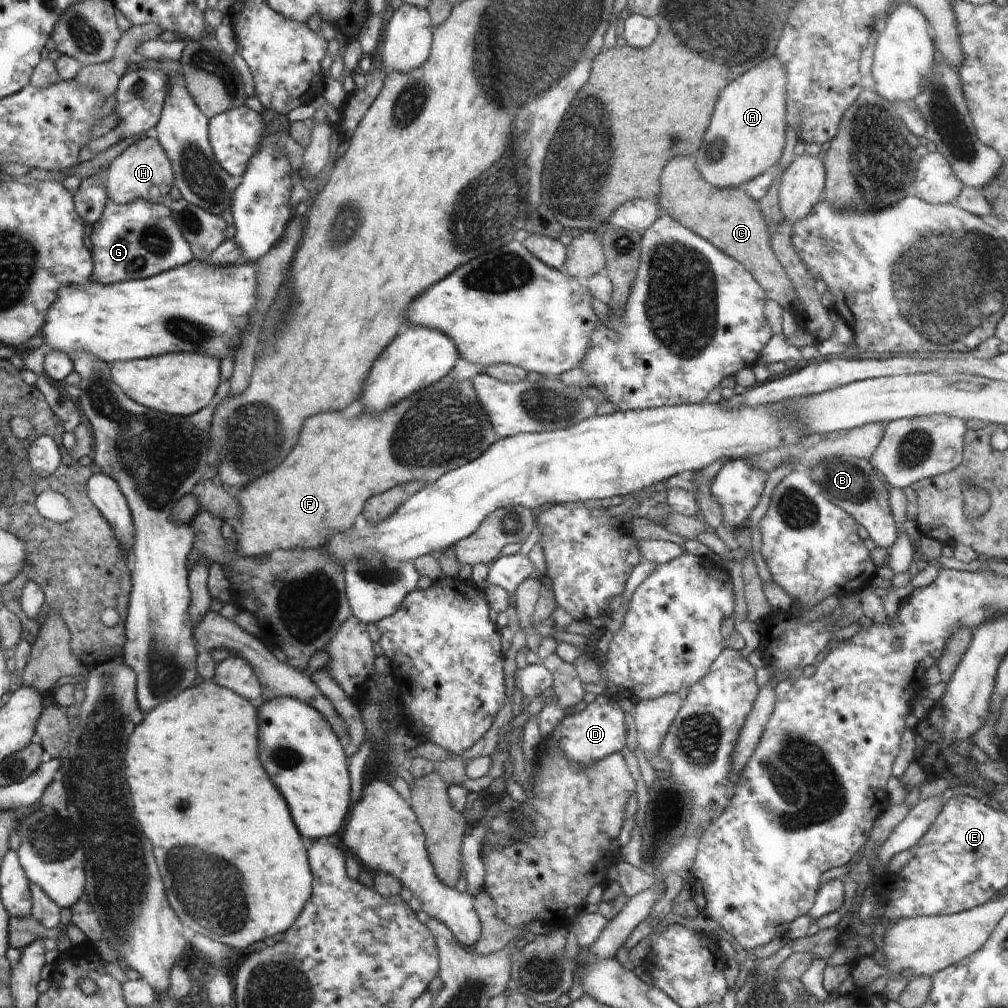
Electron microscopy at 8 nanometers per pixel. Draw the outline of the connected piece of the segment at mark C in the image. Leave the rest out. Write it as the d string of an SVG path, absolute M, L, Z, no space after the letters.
M688 156L672 158L664 168L660 182L658 204L661 210L741 262L764 289L766 300L772 299L790 312L790 305L796 300L797 294L784 267L772 252L769 226L758 202L750 198L740 185L711 186L700 176L696 164Z

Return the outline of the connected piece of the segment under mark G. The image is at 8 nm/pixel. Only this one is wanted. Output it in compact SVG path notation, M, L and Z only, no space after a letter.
M135 198L124 204L109 200L101 219L93 224L90 237L94 257L93 279L105 285L153 277L194 259L168 204L145 198Z

